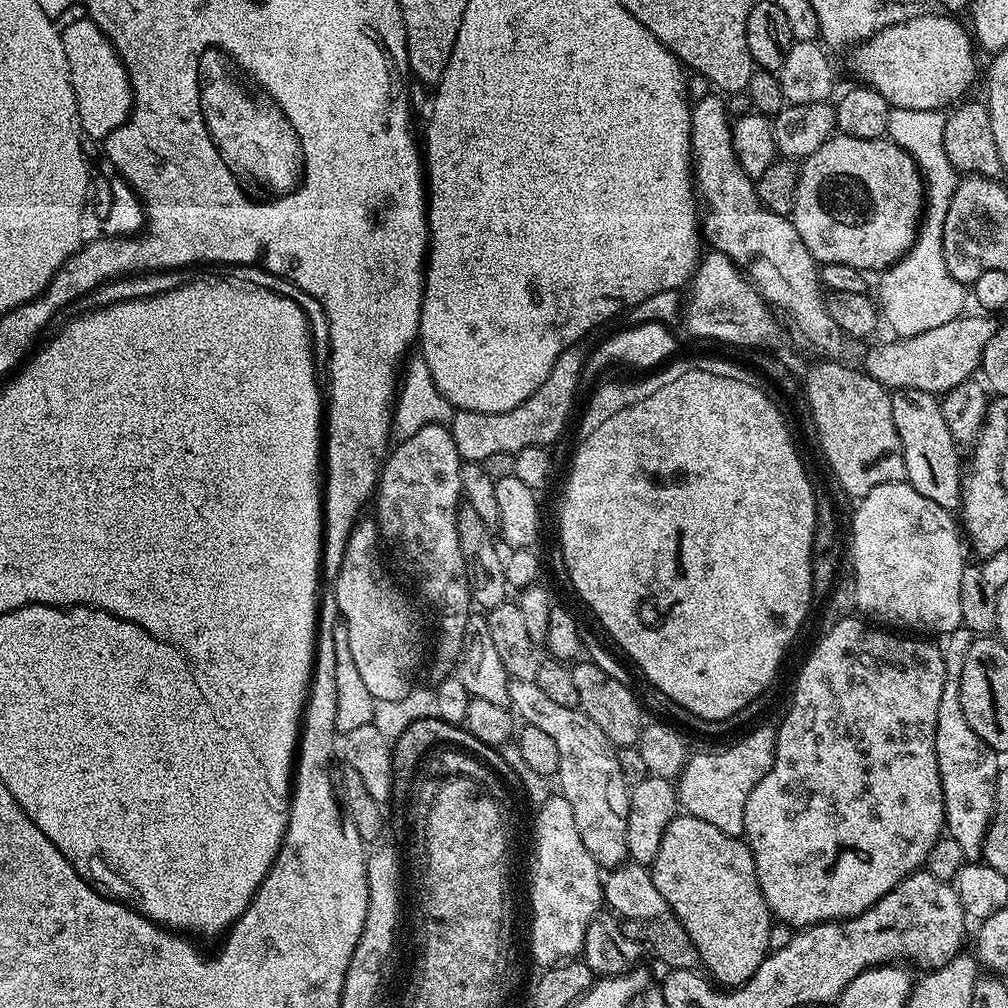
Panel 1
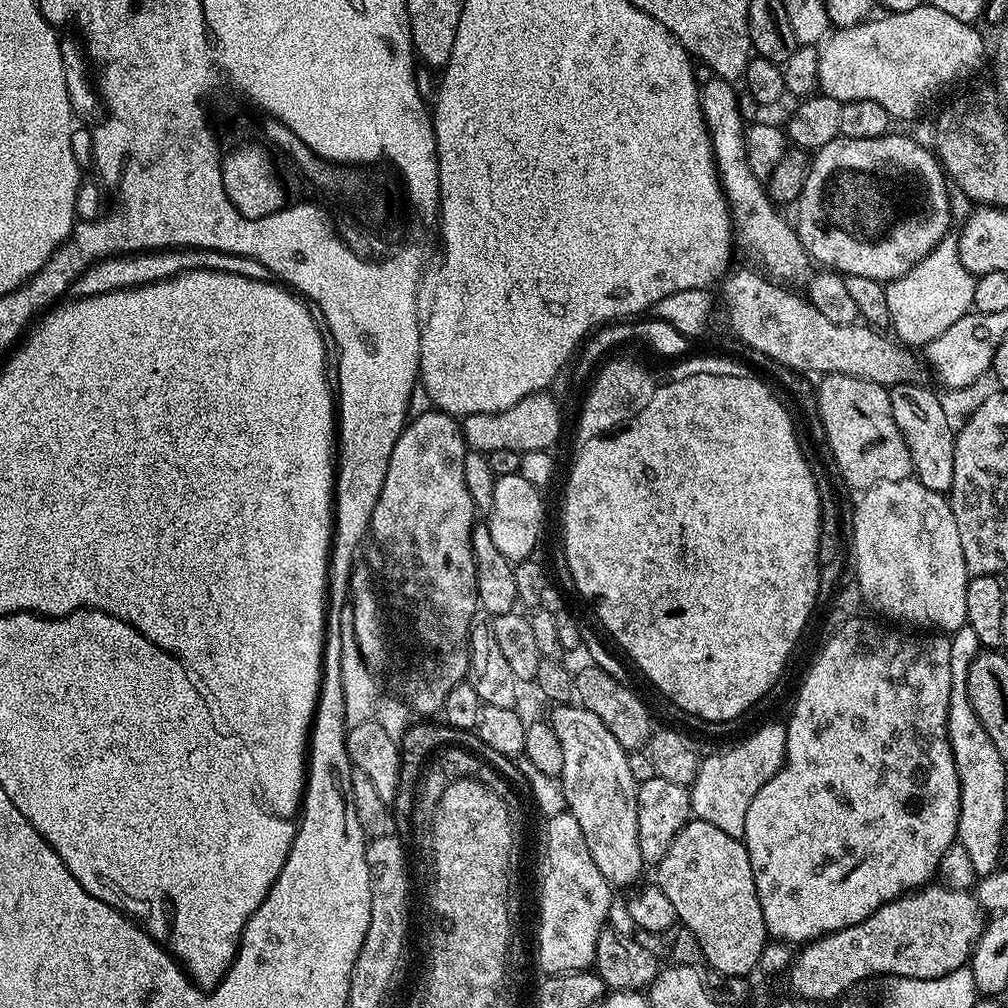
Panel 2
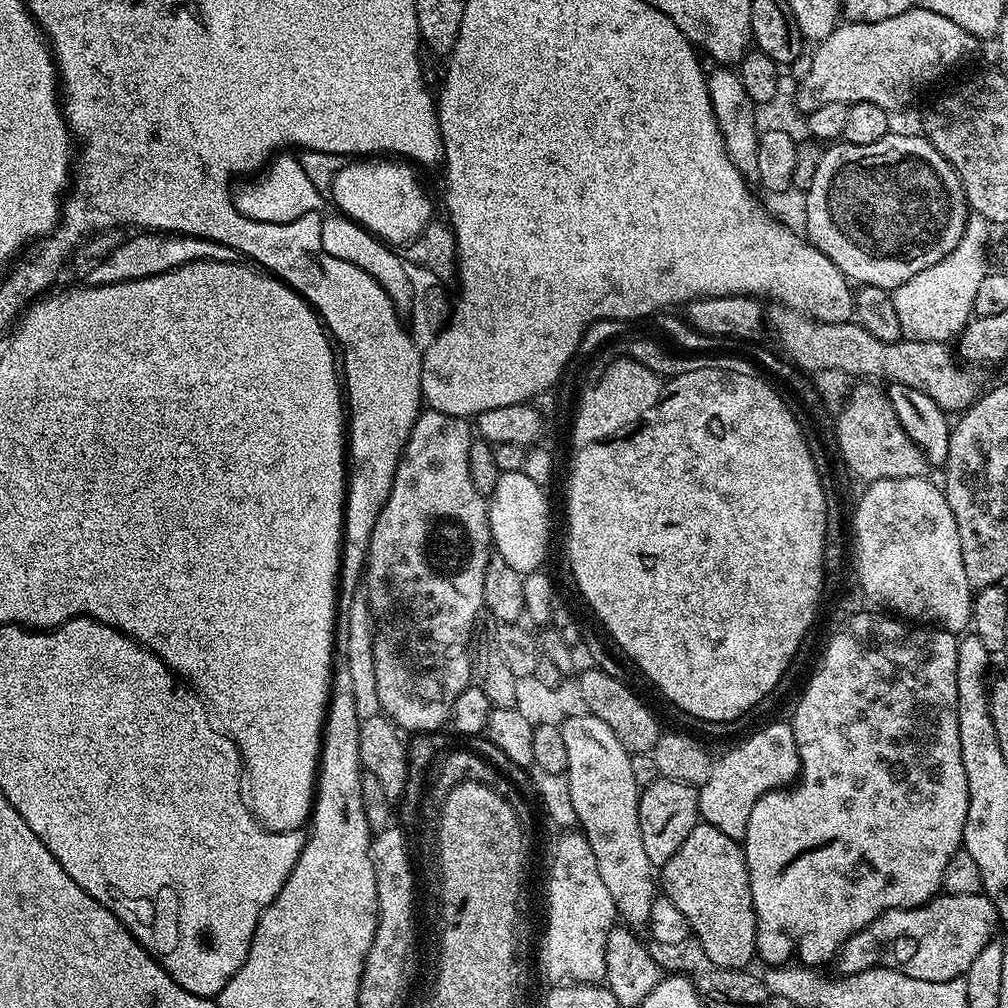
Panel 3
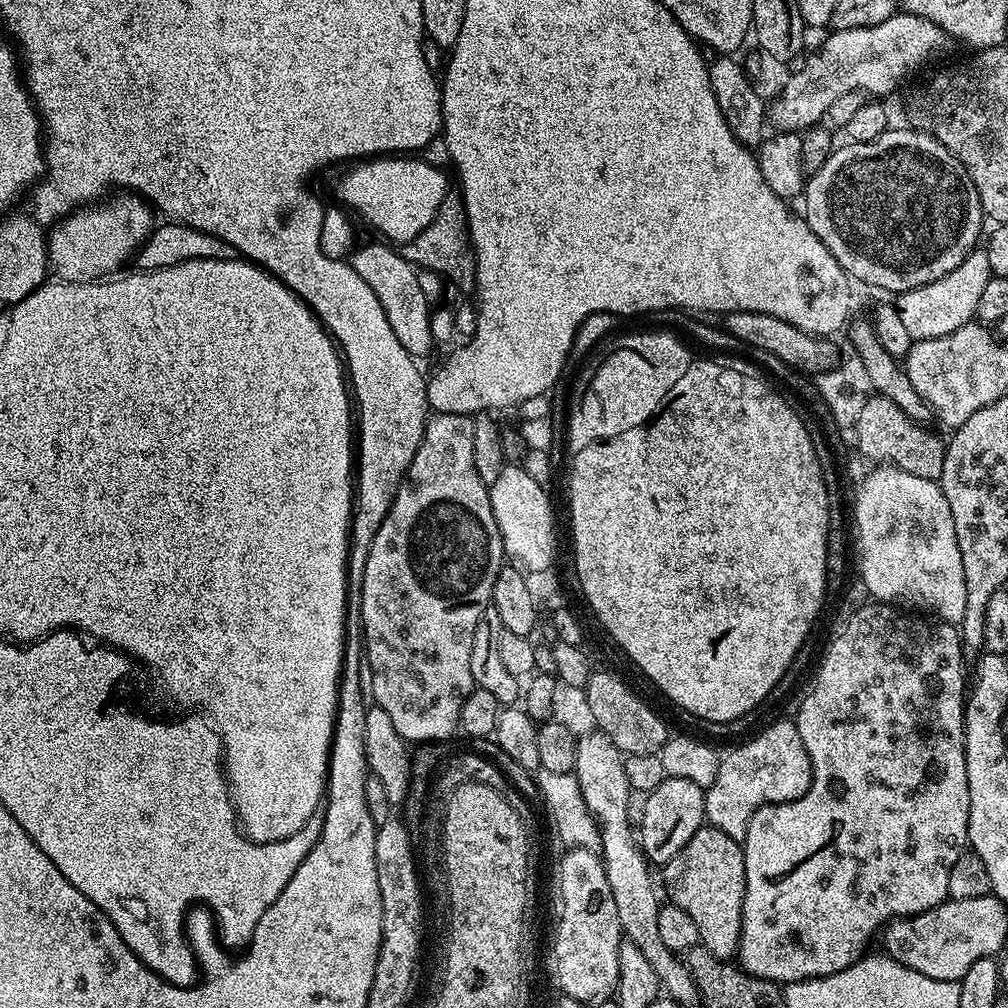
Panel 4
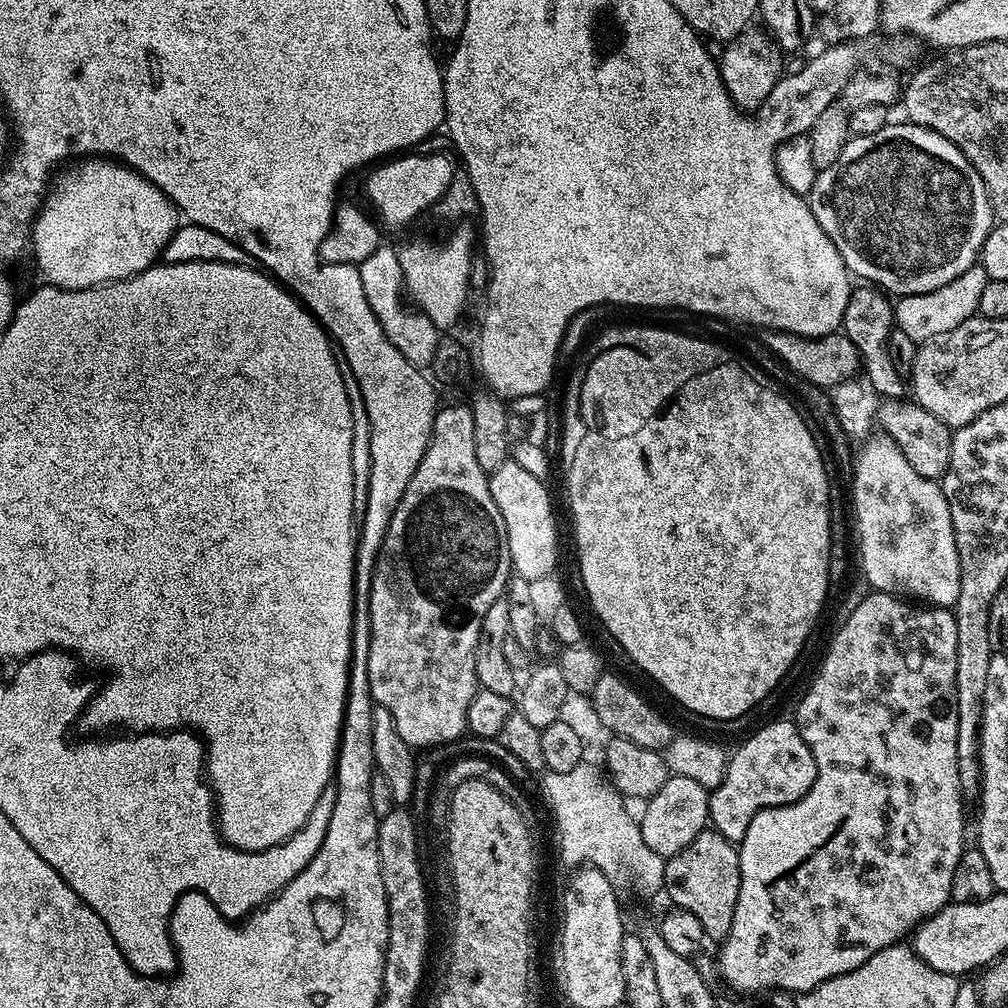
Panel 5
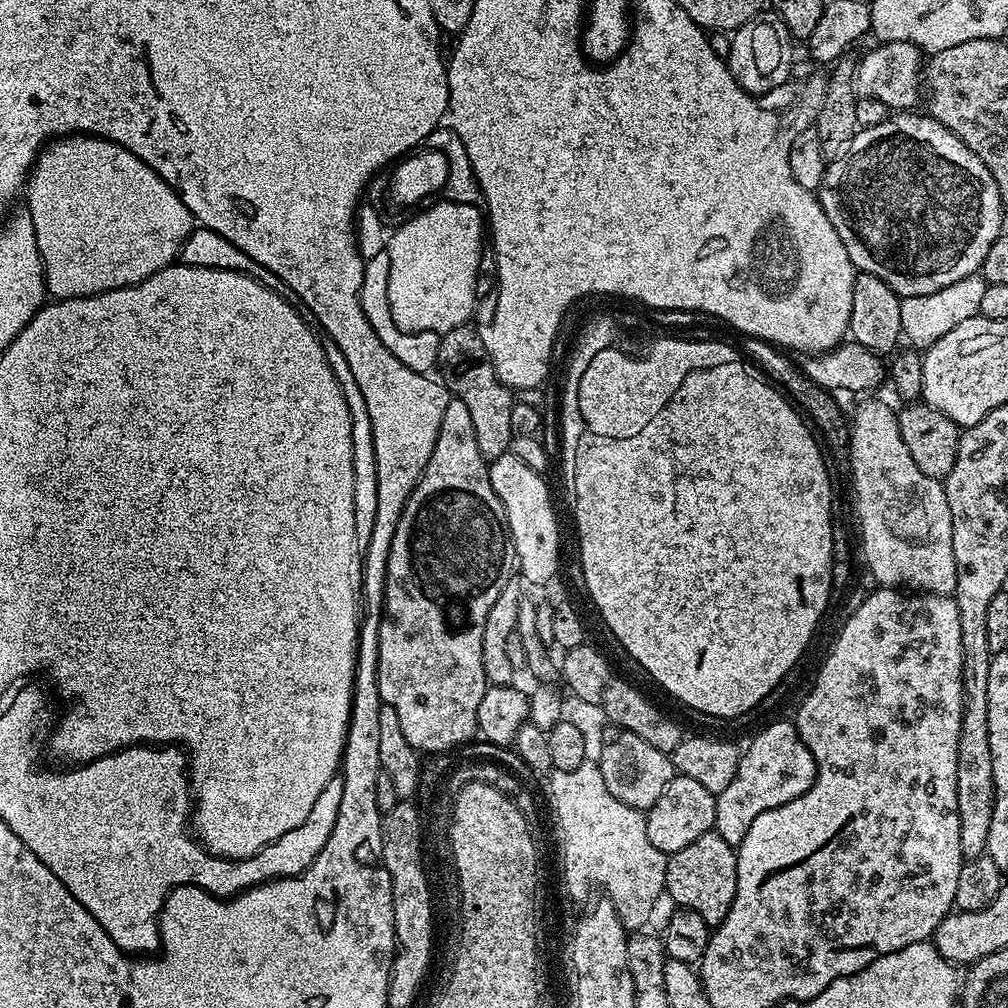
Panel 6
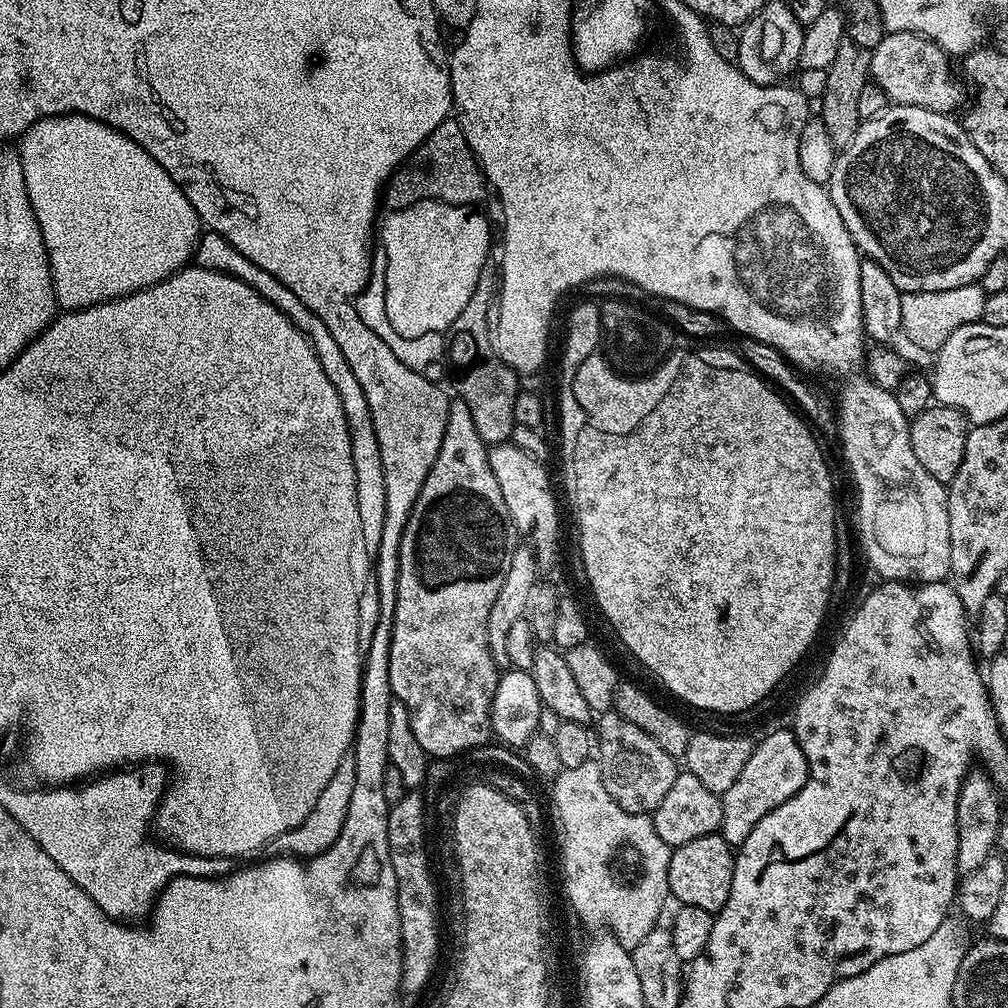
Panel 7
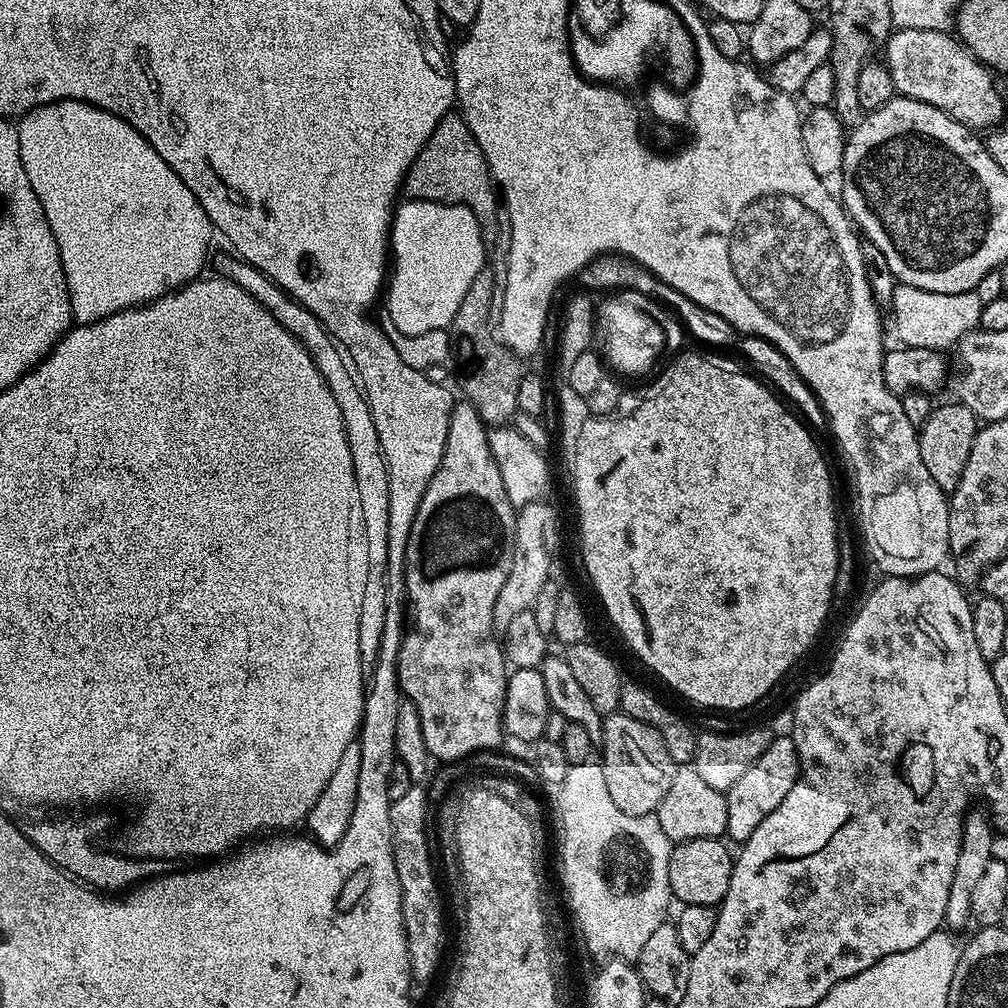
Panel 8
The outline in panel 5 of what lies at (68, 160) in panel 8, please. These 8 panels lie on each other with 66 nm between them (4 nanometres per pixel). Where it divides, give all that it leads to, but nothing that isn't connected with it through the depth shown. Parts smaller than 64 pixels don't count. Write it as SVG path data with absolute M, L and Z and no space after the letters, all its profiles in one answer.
M88 158L83 161L81 168L76 168L40 205L39 212L36 213L36 221L32 223L32 238L30 241L31 255L36 255L36 268L44 275L43 283L53 288L60 288L64 292L70 290L86 290L87 288L96 288L99 284L113 284L119 280L125 280L131 276L137 276L139 272L145 272L153 264L161 259L166 242L174 235L176 229L182 223L180 211L176 205L169 200L168 195L158 186L151 184L141 172L136 172L132 168L127 168L111 158Z

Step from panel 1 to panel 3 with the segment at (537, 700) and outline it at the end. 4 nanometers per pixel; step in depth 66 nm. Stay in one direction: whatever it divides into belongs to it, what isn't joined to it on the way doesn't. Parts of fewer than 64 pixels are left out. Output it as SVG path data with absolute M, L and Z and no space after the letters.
M581 712L561 721L562 738L565 739L567 786L570 790L570 802L574 806L576 824L579 831L590 842L594 850L594 862L598 862L598 875L602 878L610 898L614 898L617 917L625 925L647 925L650 906L658 895L658 876L650 858L646 858L646 849L642 846L642 830L638 826L638 806L640 805L641 785L634 778L632 756L622 742L614 735L614 730L602 719L589 712Z

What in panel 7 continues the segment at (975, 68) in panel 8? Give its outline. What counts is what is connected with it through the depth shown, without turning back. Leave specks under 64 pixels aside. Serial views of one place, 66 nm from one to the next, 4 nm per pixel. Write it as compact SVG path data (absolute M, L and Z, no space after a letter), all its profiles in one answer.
M885 32L878 46L872 49L870 80L888 95L892 104L922 106L926 110L952 114L960 103L965 103L965 85L952 77L951 63L948 53L925 36L913 32Z

